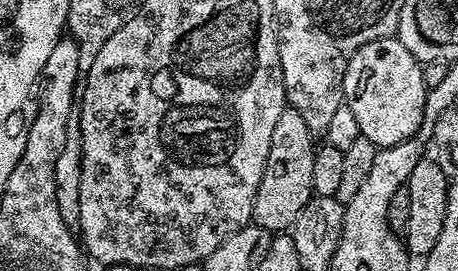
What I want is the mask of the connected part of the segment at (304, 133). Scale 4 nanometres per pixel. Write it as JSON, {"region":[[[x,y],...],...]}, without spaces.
{"region":[[[287,106],[280,113],[272,129],[272,145],[268,145],[268,157],[260,185],[256,189],[256,201],[252,205],[252,223],[271,233],[286,233],[294,226],[300,209],[308,205],[315,194],[312,189],[312,157],[316,146],[316,136],[308,129],[304,117],[296,109]]]}

